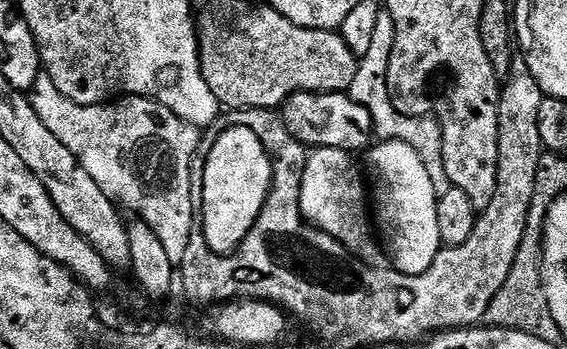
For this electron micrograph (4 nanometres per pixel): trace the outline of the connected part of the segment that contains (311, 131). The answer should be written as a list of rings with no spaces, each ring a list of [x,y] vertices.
[[[298,91],[281,108],[284,127],[308,149],[328,147],[352,153],[366,152],[372,146],[375,126],[369,109],[357,105],[350,94],[338,91]]]

